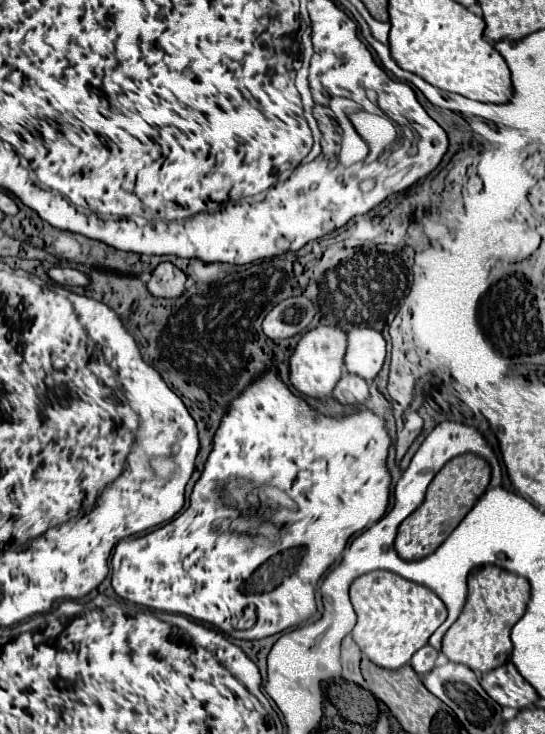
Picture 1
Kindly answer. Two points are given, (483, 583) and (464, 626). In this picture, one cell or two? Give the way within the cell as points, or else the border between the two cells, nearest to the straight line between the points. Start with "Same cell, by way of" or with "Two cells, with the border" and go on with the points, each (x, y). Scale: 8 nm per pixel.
Same cell, by way of (476, 578)

